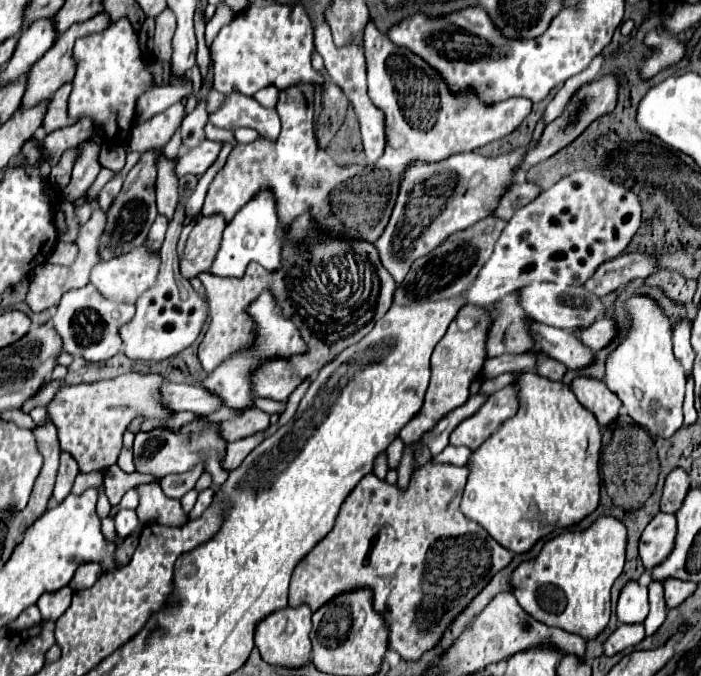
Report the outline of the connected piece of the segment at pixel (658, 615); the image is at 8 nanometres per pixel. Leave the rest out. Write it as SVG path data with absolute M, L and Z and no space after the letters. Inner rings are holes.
M652 579L650 585L650 613L644 621L644 627L646 627L646 635L652 635L666 619L666 601L664 601L664 589L662 589L662 581L656 581Z

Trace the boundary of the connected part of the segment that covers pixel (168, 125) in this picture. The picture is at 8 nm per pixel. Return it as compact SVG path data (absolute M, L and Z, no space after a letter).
M178 101L148 121L136 125L128 137L128 151L146 153L150 149L162 149L176 133L184 119L184 105Z

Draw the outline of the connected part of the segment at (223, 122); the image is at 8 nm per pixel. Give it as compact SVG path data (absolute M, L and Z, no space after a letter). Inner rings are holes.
M230 91L228 95L224 95L224 103L218 111L210 113L209 121L222 129L252 127L270 141L274 141L280 135L278 113L264 109L254 97L248 97L240 91Z

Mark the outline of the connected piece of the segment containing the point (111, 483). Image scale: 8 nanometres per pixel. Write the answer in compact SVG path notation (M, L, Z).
M112 465L110 469L104 471L104 487L106 487L106 497L108 501L116 507L122 499L122 495L132 489L138 483L154 481L156 477L152 475L140 475L140 473L124 473L118 465Z

